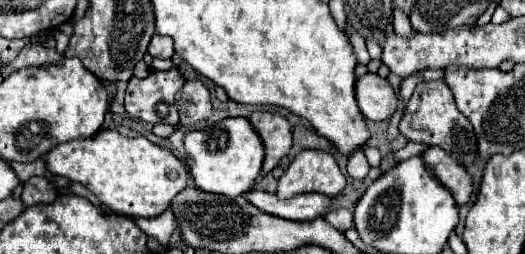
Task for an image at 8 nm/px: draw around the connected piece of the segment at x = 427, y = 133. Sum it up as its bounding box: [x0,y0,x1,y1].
[400,80,478,166]

